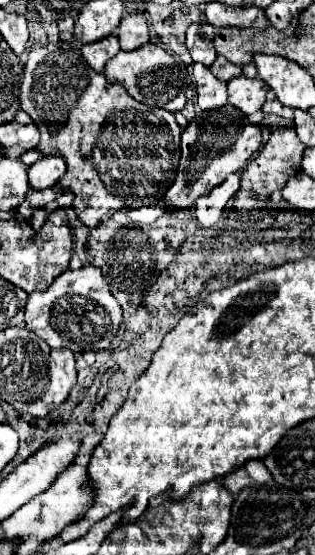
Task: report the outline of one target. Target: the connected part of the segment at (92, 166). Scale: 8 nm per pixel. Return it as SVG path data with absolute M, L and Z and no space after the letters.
M60 41L56 45L32 47L30 61L22 75L19 101L21 109L34 119L40 129L38 151L44 157L60 155L66 159L66 173L58 183L64 191L76 197L72 207L84 225L98 227L116 211L152 205L156 199L162 199L166 187L174 183L178 169L178 139L182 133L174 115L158 107L146 107L130 99L118 83L108 83L102 73L88 67L76 43Z

